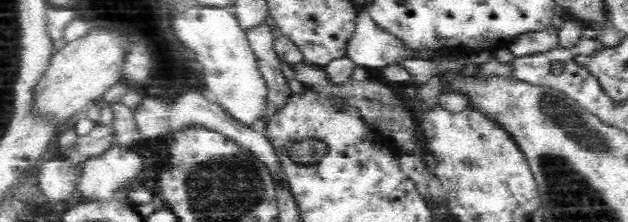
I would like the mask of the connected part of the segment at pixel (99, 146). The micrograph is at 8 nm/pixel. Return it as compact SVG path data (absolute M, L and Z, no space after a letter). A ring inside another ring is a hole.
M112 122L105 125L96 124L89 134L78 137L69 159L77 164L81 157L107 152L113 145L115 145L115 125Z

